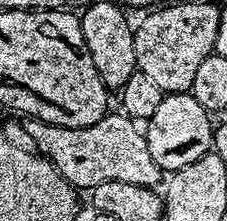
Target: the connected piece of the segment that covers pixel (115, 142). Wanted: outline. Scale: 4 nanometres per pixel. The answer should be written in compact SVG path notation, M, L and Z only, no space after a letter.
M108 112L96 124L88 124L84 128L64 128L63 126L53 126L47 122L36 122L33 120L25 123L26 134L30 137L29 145L37 153L46 158L64 180L68 180L70 185L82 192L89 192L96 184L104 184L108 180L121 180L123 184L140 184L141 186L157 187L163 181L164 172L152 160L152 152L148 152L146 135L140 129L139 123L132 118L127 118L121 112Z

